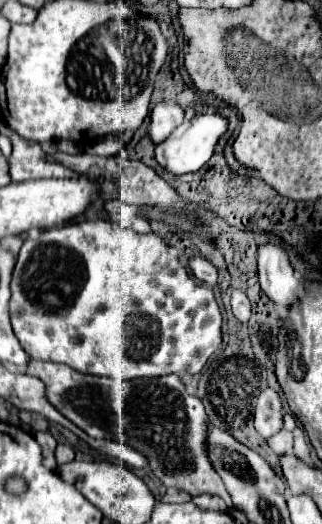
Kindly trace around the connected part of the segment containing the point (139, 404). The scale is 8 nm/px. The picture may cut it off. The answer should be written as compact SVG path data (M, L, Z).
M35 359L29 361L27 375L39 377L47 385L49 403L87 435L115 439L143 453L149 469L165 487L183 489L193 497L201 493L219 495L233 507L221 477L207 457L209 421L203 403L187 393L177 375L133 379L121 385L109 377L95 377L61 363Z

